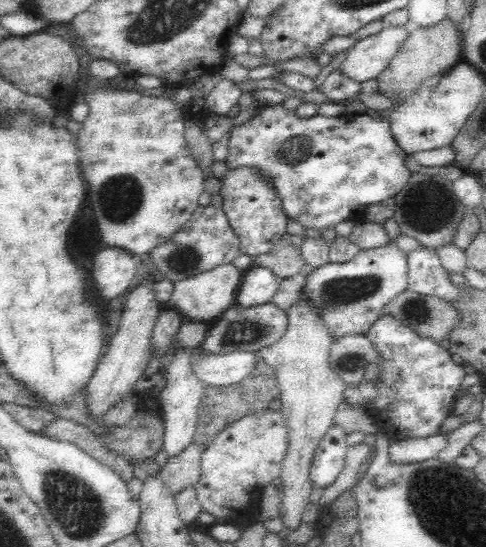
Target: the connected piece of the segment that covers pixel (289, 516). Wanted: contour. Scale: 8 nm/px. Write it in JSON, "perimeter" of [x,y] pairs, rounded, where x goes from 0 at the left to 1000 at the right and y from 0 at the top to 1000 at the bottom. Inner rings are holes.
{"perimeter":[[[615,545],[593,572],[593,596],[570,625],[527,640],[527,647],[566,680],[576,704],[578,751],[595,781],[595,826],[578,852],[580,905],[576,949],[586,967],[615,969],[623,958],[628,925],[636,921],[642,890],[636,856],[648,821],[665,795],[687,773],[689,748],[710,731],[716,704],[693,687],[677,665],[683,622],[665,583],[644,569],[644,559]]]}

